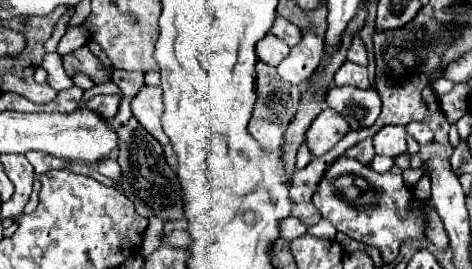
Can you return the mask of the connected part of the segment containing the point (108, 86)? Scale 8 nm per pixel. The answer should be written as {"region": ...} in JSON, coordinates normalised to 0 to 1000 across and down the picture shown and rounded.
{"region":[[[231,301],[214,316],[199,316],[197,327],[180,338],[176,364],[169,379],[167,401],[172,401],[174,394],[180,394],[180,379],[189,364],[210,349],[244,349],[258,361],[256,338],[248,323],[248,316],[237,301]]]}

